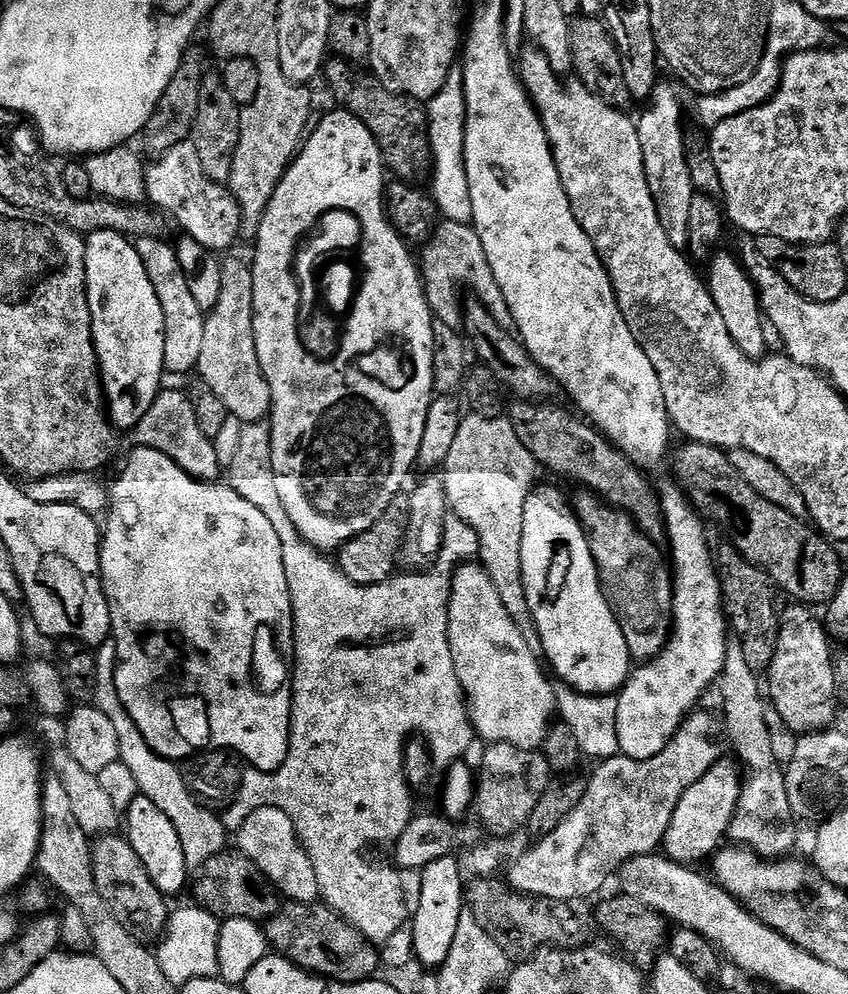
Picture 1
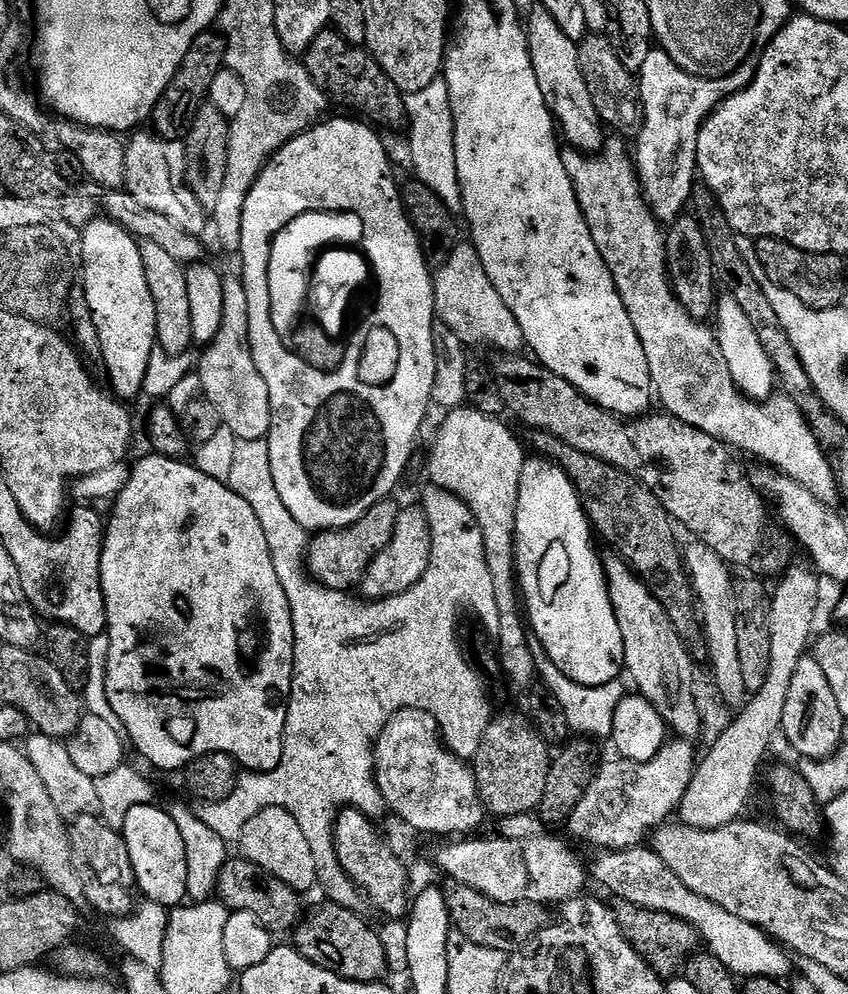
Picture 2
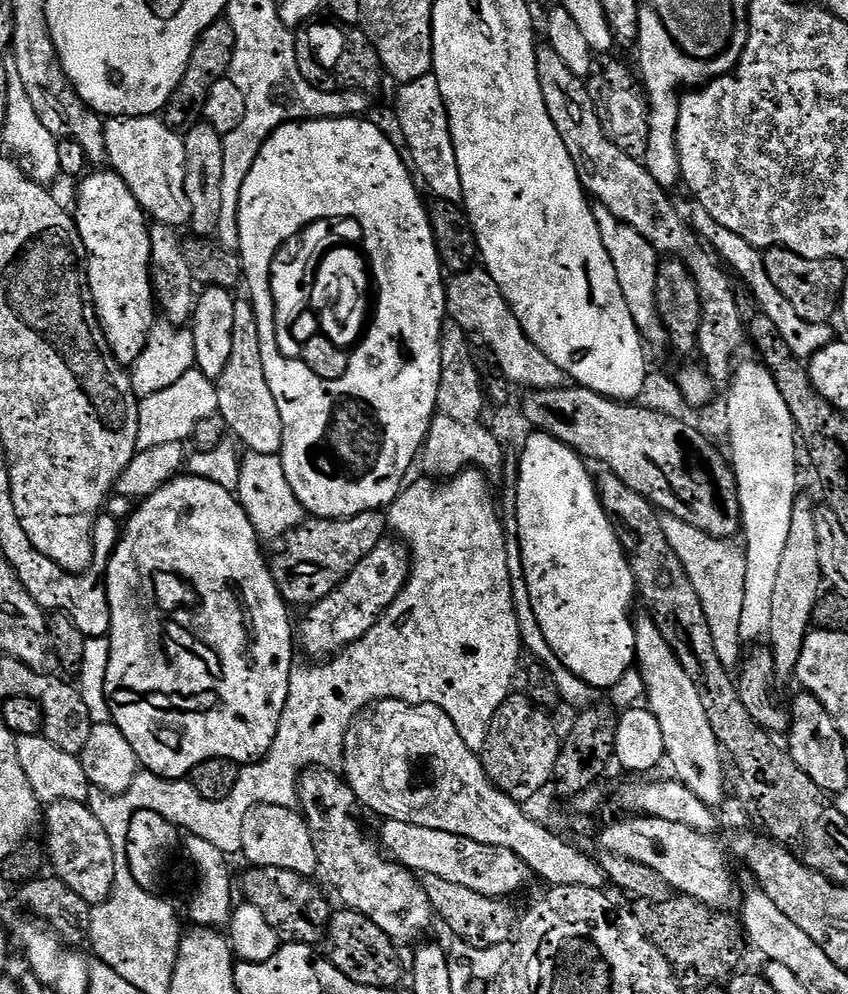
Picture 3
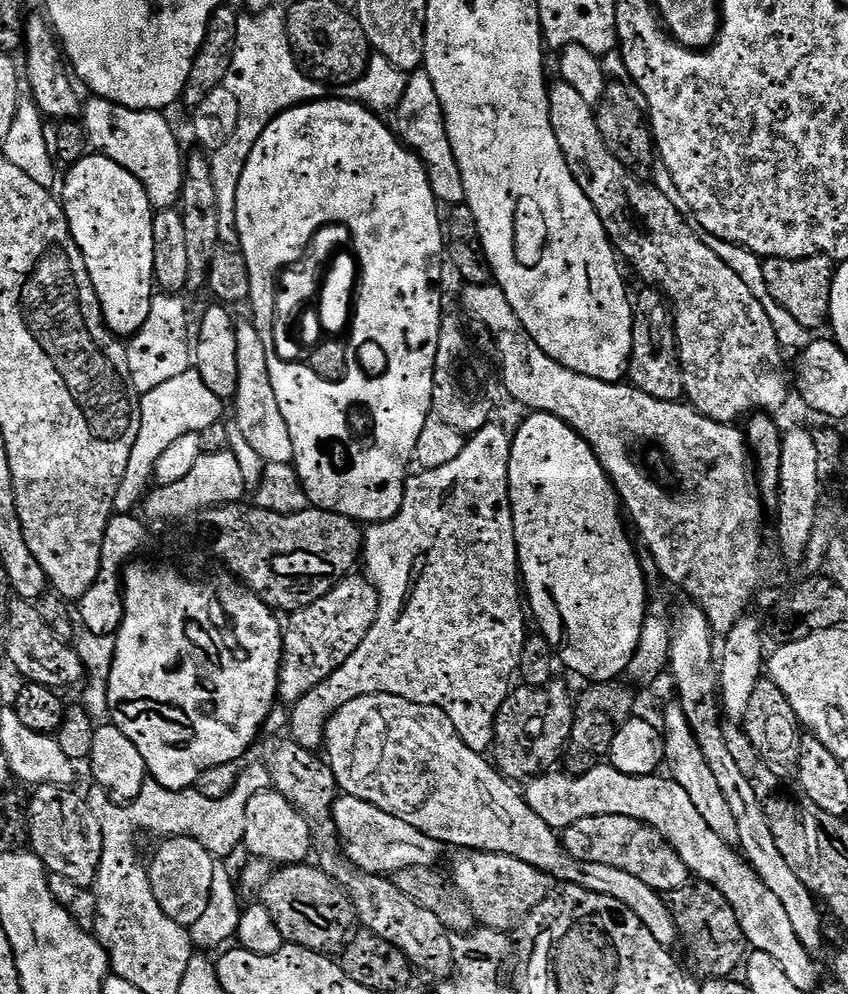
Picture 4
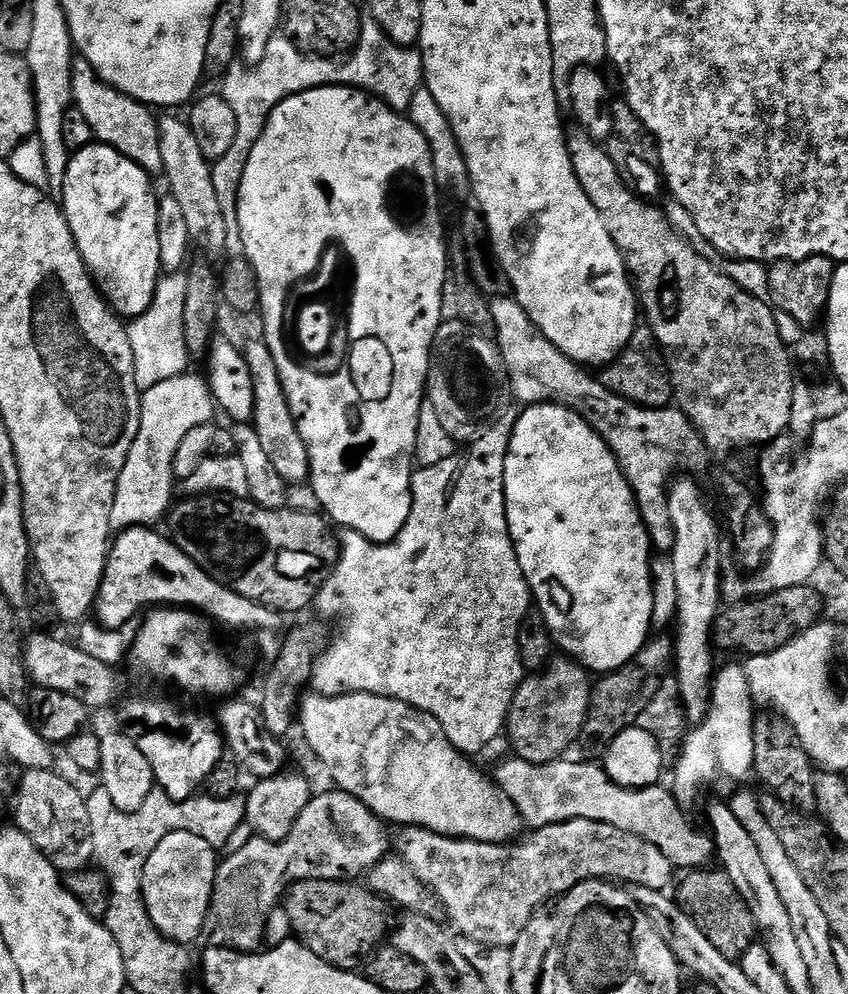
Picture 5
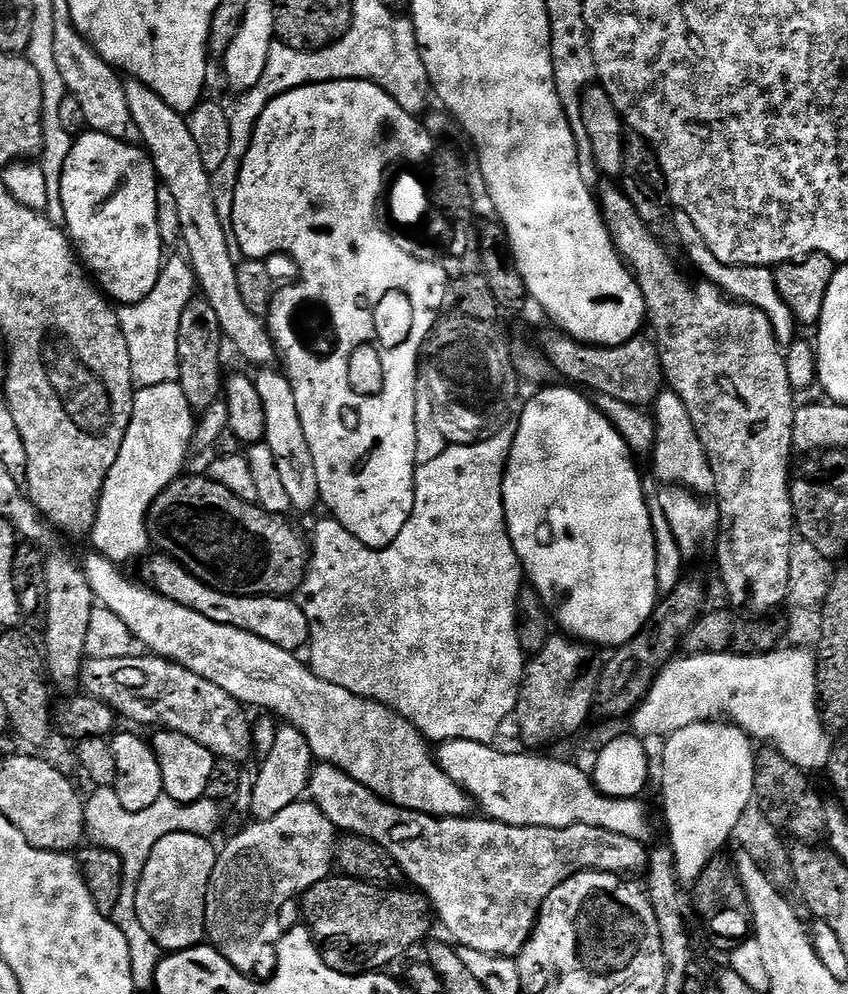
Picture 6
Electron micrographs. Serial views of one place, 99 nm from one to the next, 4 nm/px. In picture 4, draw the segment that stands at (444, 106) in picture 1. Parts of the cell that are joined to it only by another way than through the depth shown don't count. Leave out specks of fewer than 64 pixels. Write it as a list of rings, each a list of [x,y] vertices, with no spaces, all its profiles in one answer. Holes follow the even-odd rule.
[[[418,70],[409,77],[406,93],[403,94],[402,102],[399,103],[396,111],[396,118],[398,118],[397,133],[403,143],[423,161],[437,201],[446,206],[463,203],[465,187],[462,184],[461,171],[458,170],[449,135],[446,134],[444,111],[427,72]]]

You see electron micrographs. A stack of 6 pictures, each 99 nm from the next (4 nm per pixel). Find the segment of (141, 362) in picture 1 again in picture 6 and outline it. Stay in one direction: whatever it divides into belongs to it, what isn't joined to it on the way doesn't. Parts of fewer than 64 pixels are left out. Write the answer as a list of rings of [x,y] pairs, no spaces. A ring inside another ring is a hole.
[[[91,130],[73,139],[70,158],[66,158],[66,166],[62,170],[60,187],[66,235],[103,295],[120,306],[145,300],[150,290],[154,290],[166,263],[166,245],[158,230],[157,187],[156,168],[143,147]]]

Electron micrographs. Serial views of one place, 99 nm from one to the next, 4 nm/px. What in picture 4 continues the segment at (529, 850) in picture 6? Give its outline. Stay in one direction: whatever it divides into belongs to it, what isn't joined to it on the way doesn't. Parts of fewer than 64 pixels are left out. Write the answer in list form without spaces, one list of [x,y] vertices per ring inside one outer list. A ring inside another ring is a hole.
[[[614,814],[587,816],[563,829],[562,843],[574,858],[626,870],[626,874],[634,874],[634,878],[646,882],[646,886],[661,894],[670,894],[676,888],[685,887],[690,880],[688,867],[671,842],[658,830],[634,818],[622,818]],[[465,851],[452,864],[451,883],[464,895],[464,901],[472,907],[477,921],[483,927],[496,928],[508,934],[519,929],[528,916],[553,891],[554,881],[542,870],[497,852]]]

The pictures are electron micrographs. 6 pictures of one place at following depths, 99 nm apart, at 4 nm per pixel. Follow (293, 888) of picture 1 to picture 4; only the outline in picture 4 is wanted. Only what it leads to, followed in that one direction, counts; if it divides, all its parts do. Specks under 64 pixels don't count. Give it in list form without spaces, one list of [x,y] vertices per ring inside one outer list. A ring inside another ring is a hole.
[[[265,790],[254,794],[246,806],[244,819],[243,847],[252,851],[251,855],[257,860],[266,860],[272,866],[287,866],[302,864],[314,852],[312,827],[302,818],[302,814],[290,801],[275,790]]]

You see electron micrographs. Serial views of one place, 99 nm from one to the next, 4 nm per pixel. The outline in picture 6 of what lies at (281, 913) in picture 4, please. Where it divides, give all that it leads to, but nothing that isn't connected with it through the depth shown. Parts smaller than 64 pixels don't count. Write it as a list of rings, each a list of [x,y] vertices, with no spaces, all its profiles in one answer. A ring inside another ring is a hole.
[[[333,874],[303,893],[302,920],[322,942],[326,966],[347,976],[372,974],[387,969],[387,964],[402,959],[415,944],[423,945],[429,939],[434,913],[427,896],[411,887],[400,887],[367,884],[352,876]]]

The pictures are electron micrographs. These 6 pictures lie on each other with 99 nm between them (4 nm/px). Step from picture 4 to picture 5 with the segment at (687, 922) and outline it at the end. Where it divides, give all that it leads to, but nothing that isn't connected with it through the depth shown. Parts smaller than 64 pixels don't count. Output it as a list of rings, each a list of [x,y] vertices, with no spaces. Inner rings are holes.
[[[707,867],[698,868],[687,873],[688,876],[680,884],[680,889],[674,892],[675,899],[678,901],[684,913],[690,918],[694,918],[694,926],[714,942],[715,948],[723,956],[734,961],[739,961],[741,956],[750,950],[752,944],[757,943],[758,929],[756,919],[752,917],[752,910],[748,903],[738,894],[734,882],[723,870],[708,872]]]

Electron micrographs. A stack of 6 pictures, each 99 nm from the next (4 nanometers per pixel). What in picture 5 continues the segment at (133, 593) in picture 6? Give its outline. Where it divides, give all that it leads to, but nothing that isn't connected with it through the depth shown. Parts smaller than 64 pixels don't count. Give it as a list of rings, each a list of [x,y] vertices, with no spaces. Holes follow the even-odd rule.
[[[351,692],[349,696],[321,696],[311,694],[299,701],[298,704],[298,728],[304,731],[304,740],[312,747],[314,755],[320,759],[320,764],[326,771],[332,775],[332,780],[337,789],[342,792],[348,792],[354,798],[361,800],[368,809],[379,816],[381,820],[389,825],[411,826],[413,828],[425,828],[431,832],[437,832],[443,836],[450,836],[457,840],[477,840],[483,844],[506,844],[515,841],[521,835],[520,828],[525,827],[524,820],[520,817],[520,812],[506,798],[506,794],[496,785],[495,781],[488,775],[483,776],[474,765],[471,764],[469,757],[460,752],[446,738],[446,730],[442,730],[440,720],[434,718],[428,712],[420,712],[413,708],[407,699],[397,698],[395,696],[385,696],[374,692]]]

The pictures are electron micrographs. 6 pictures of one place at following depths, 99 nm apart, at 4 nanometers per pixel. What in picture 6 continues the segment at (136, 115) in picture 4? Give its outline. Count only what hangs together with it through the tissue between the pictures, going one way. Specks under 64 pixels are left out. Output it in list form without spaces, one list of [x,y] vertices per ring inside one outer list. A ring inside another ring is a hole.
[[[64,14],[56,17],[54,59],[58,61],[58,71],[62,74],[62,82],[66,82],[68,95],[78,98],[79,104],[82,105],[82,114],[86,114],[86,122],[91,131],[129,142],[140,140],[134,114],[130,114],[130,105],[126,102],[126,90],[121,73],[106,63],[85,42],[80,31]]]

